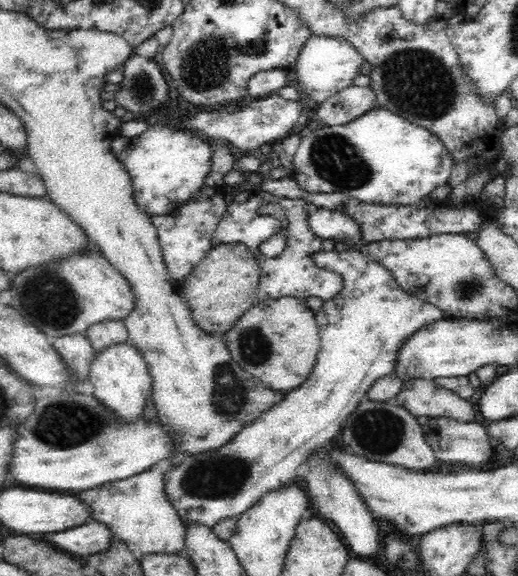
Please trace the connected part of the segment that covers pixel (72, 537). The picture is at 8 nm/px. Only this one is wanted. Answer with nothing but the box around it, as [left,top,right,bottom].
[37,521,117,558]

